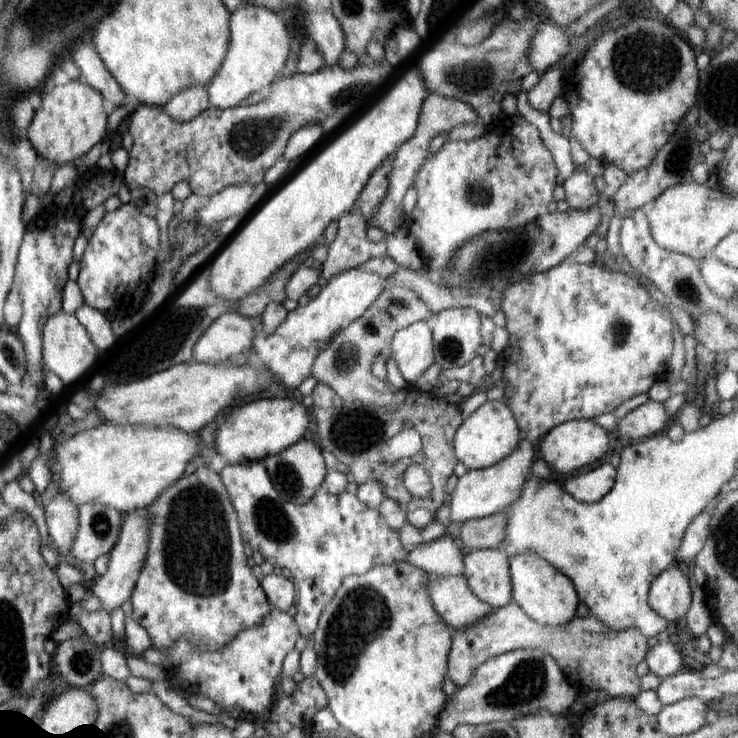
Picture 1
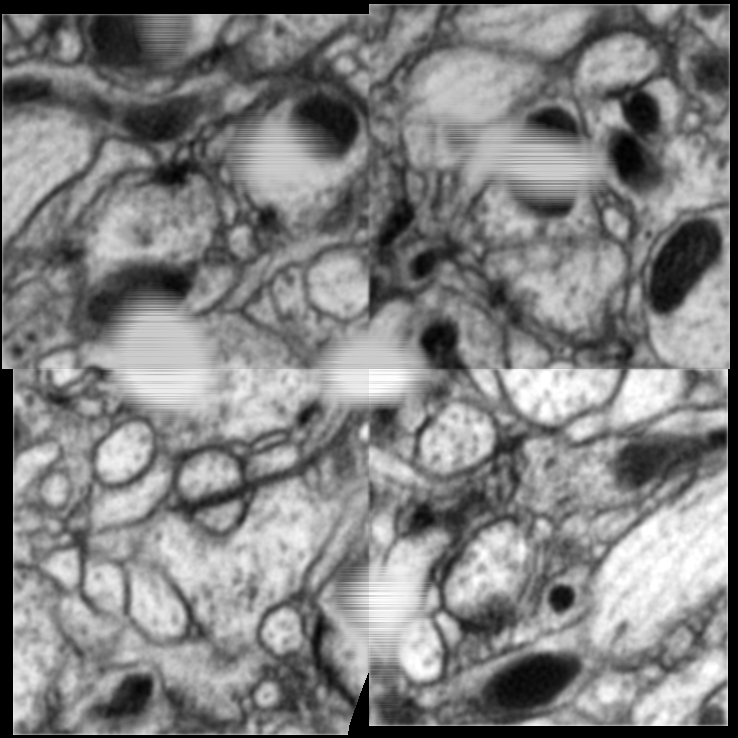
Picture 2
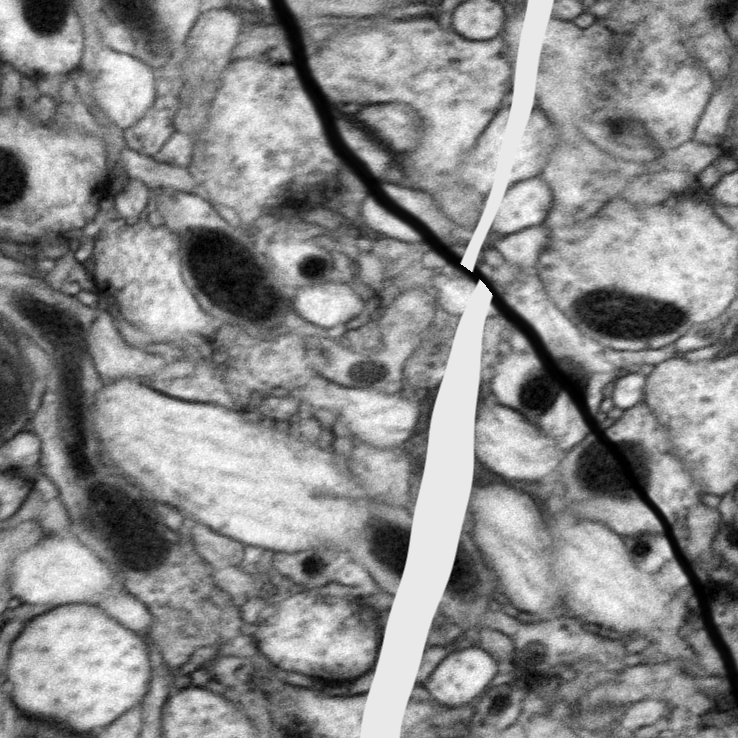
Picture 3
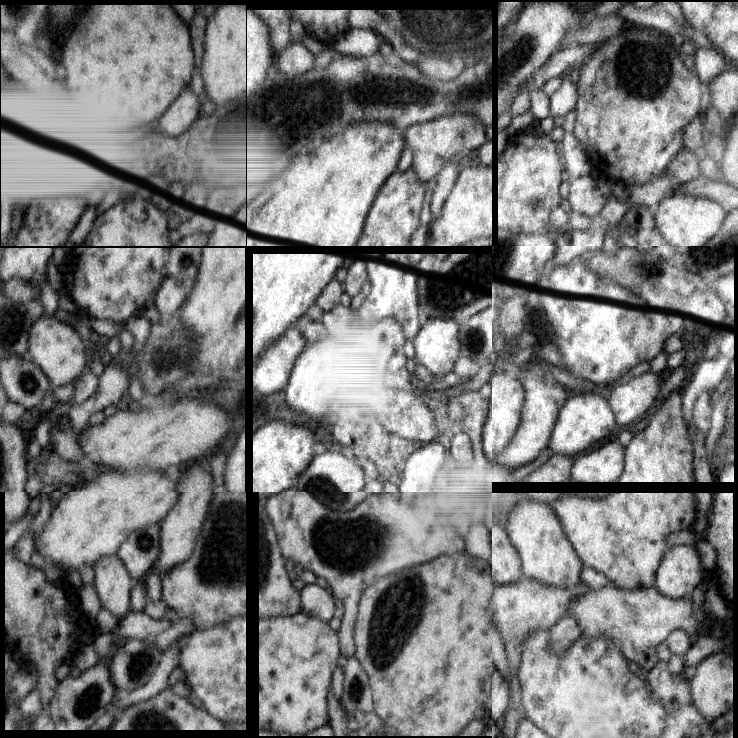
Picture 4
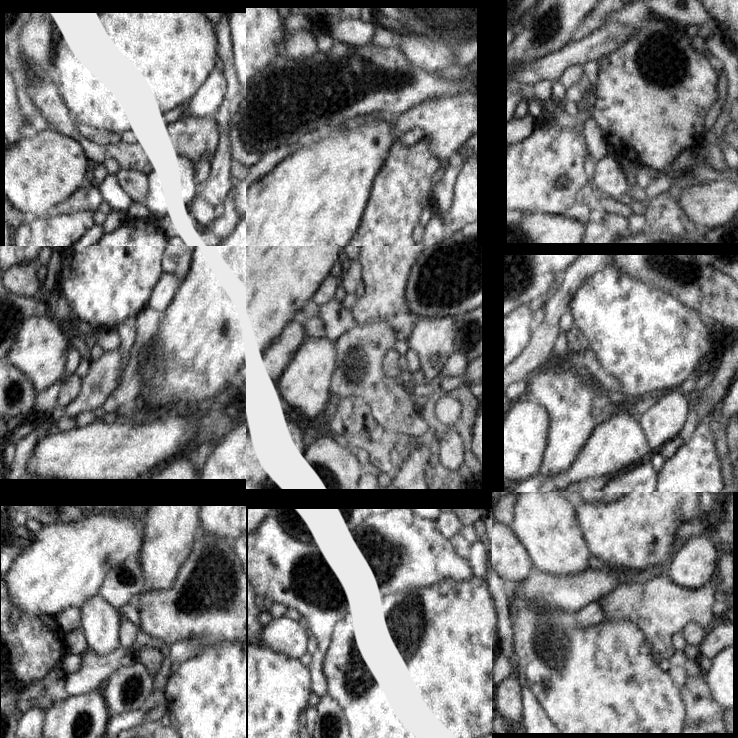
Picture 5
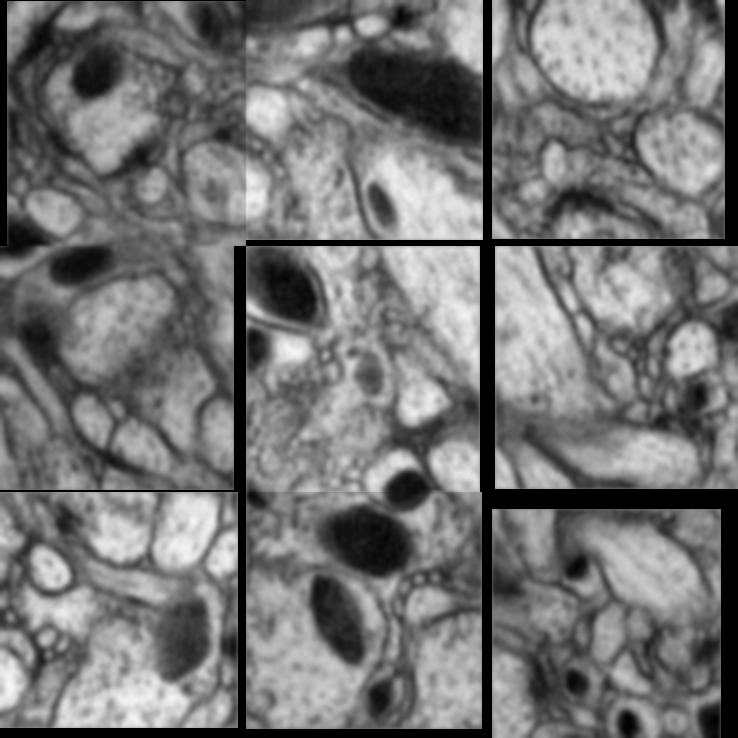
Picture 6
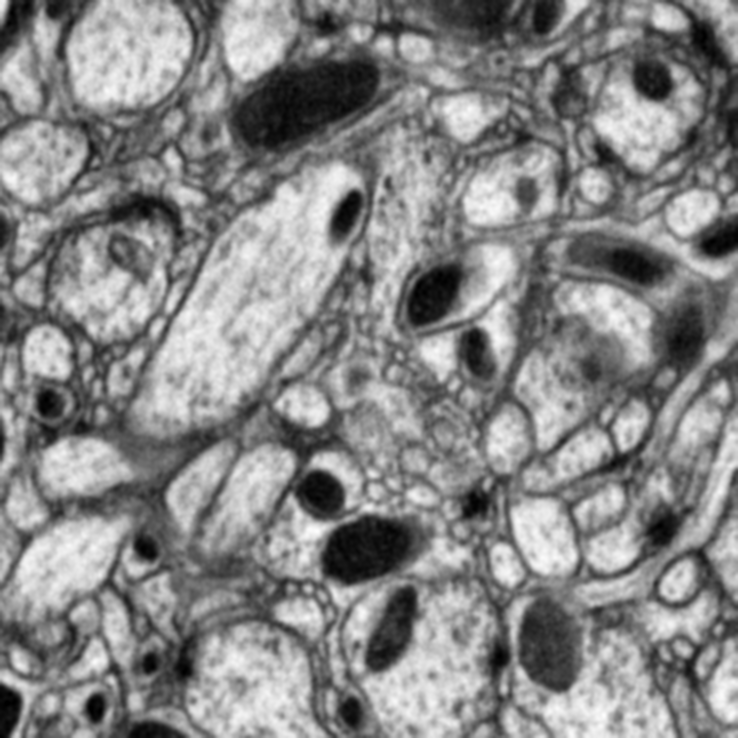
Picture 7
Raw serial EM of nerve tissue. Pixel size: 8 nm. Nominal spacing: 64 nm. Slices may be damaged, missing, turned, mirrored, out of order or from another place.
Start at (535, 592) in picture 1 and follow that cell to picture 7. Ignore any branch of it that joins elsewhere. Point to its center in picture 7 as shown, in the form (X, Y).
(544, 529)

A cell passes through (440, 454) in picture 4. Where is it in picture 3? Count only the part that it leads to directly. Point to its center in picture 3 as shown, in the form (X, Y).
(464, 295)

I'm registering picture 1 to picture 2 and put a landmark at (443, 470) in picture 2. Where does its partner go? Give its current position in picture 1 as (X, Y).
(59, 159)

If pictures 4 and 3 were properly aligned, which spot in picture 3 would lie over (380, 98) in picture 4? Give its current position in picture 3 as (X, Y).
(79, 419)

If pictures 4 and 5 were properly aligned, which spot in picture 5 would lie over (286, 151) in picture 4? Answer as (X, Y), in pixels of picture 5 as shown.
(285, 134)

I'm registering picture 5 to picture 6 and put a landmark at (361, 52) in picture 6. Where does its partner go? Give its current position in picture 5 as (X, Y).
(363, 59)

